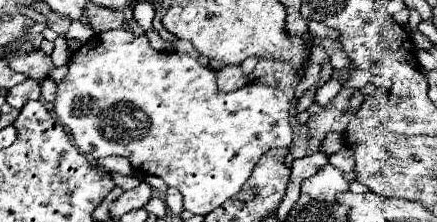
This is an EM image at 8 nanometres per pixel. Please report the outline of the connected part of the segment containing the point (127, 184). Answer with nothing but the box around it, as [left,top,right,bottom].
[112,175,140,191]

